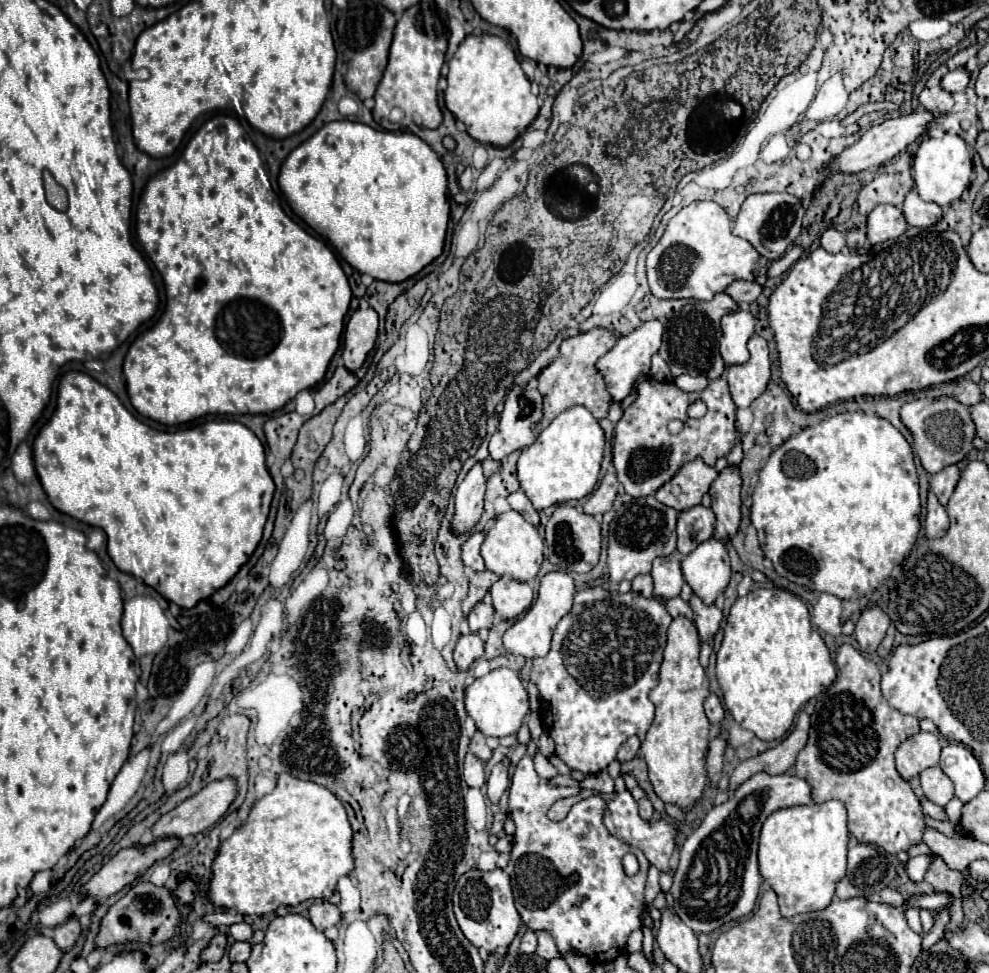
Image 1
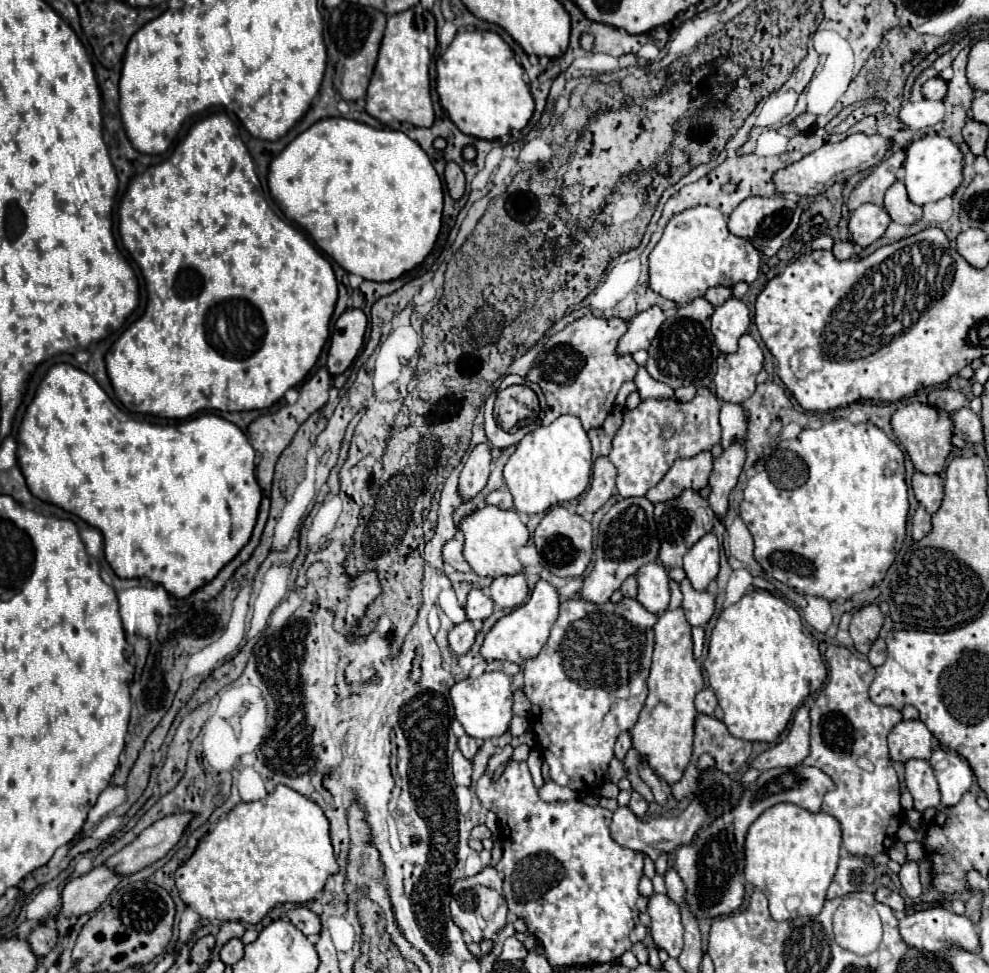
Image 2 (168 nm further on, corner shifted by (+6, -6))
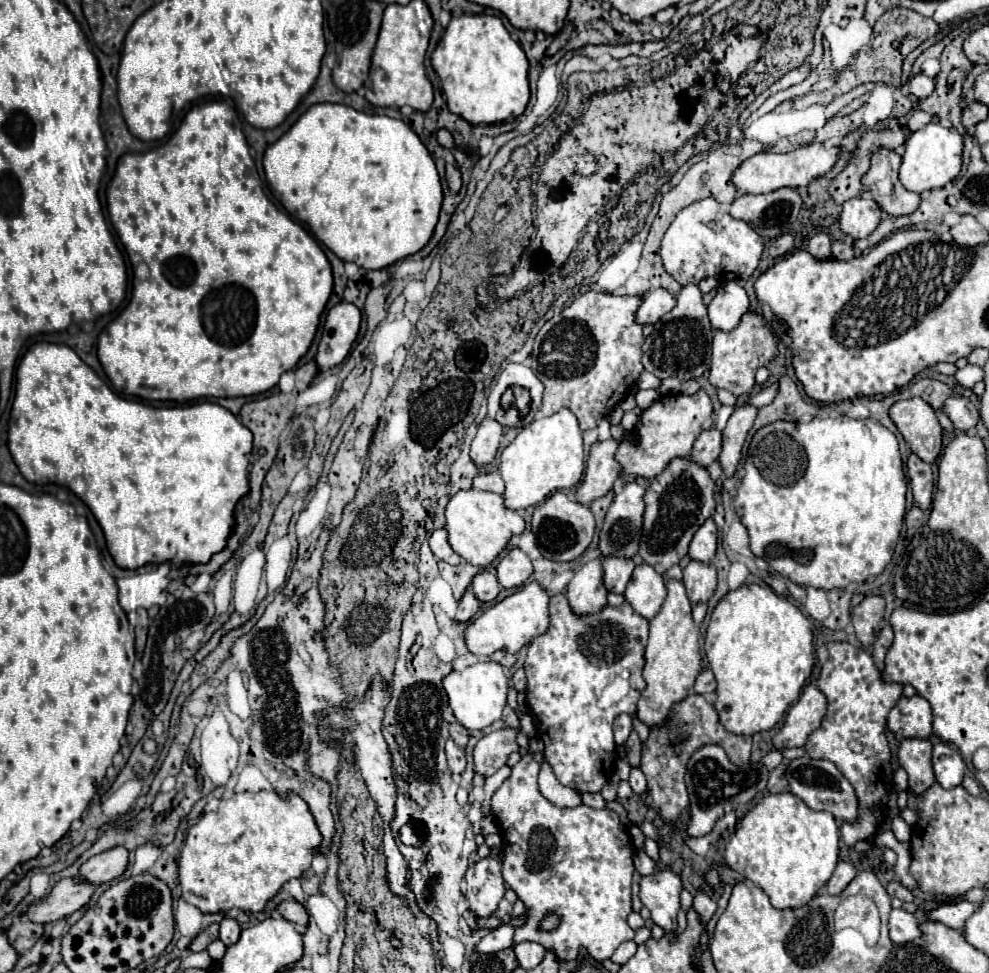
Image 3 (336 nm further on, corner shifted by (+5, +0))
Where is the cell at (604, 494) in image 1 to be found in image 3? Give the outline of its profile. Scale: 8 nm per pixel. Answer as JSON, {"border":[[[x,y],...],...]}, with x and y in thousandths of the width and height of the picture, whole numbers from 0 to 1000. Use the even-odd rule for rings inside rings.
{"border":[[[615,450],[611,454],[603,454],[597,460],[590,491],[582,504],[582,516],[595,520],[599,514],[611,510],[619,504],[621,493],[627,489],[629,481],[623,475],[621,467],[625,462],[625,452]]]}

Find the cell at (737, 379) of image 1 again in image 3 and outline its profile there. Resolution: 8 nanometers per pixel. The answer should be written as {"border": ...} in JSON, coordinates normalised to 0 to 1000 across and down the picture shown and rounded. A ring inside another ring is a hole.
{"border":[[[756,321],[750,325],[748,333],[738,339],[722,339],[720,349],[720,374],[718,374],[718,395],[724,399],[732,399],[742,407],[758,405],[762,399],[762,384],[766,378],[777,376],[779,370],[787,366],[787,347],[783,339],[775,333],[770,323]]]}

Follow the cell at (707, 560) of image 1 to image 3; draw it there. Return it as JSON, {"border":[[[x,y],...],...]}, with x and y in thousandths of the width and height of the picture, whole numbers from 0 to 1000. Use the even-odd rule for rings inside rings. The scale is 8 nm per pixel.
{"border":[[[716,532],[706,547],[702,549],[700,557],[698,557],[698,567],[696,571],[700,576],[708,576],[708,578],[718,578],[722,573],[724,567],[724,539],[720,532]]]}

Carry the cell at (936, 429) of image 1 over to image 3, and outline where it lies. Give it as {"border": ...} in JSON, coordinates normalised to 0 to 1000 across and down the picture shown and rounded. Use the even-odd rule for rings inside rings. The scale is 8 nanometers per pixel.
{"border":[[[932,409],[910,411],[900,419],[900,430],[922,460],[934,475],[944,475],[952,462],[952,438],[940,415]]]}

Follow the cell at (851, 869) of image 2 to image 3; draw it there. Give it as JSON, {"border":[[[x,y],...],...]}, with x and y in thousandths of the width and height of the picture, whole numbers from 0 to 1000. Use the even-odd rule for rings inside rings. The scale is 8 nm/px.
{"border":[[[847,884],[847,890],[845,890],[841,902],[835,909],[835,917],[837,919],[849,919],[859,909],[859,904],[866,900],[866,896],[868,894],[866,894],[863,888],[853,886],[853,884]]]}

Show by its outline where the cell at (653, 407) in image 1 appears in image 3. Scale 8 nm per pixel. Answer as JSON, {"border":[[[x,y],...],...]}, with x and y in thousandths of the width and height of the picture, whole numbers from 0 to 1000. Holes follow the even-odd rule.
{"border":[[[710,399],[700,407],[667,407],[657,419],[649,423],[647,434],[641,440],[643,450],[637,454],[627,454],[623,473],[629,479],[631,495],[641,495],[647,489],[663,491],[679,471],[696,469],[706,446],[716,440],[720,440],[720,413]]]}

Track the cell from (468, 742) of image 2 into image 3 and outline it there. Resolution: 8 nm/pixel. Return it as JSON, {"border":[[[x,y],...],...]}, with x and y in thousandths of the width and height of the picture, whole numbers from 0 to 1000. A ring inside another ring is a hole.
{"border":[[[463,742],[455,744],[455,758],[461,763],[461,767],[465,769],[471,769],[471,763],[473,763],[473,750],[469,746],[465,746]]]}

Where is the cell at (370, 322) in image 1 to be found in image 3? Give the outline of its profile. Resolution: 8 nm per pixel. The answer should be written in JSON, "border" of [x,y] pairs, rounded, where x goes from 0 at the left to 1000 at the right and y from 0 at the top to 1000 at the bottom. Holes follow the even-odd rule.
{"border":[[[342,310],[332,319],[317,368],[323,379],[338,378],[348,372],[361,348],[364,329],[364,319],[354,310]]]}

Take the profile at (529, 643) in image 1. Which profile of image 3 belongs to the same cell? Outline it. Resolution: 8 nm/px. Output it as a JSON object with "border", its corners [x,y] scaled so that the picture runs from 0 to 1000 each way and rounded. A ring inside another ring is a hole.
{"border":[[[534,598],[526,602],[520,610],[512,613],[504,621],[491,625],[485,633],[481,633],[469,647],[471,664],[481,674],[497,674],[502,668],[510,668],[516,672],[524,672],[524,668],[538,660],[538,656],[546,654],[554,645],[554,617],[556,613],[542,598]]]}

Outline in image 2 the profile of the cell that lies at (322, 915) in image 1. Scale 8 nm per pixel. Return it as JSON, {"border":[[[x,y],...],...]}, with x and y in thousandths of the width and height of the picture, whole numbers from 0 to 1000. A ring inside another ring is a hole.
{"border":[[[310,931],[294,935],[292,943],[294,943],[294,950],[298,950],[308,962],[316,962],[325,958],[325,943],[319,937],[314,937]]]}

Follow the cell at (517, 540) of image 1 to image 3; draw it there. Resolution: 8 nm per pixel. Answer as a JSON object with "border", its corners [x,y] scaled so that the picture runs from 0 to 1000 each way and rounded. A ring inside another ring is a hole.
{"border":[[[481,502],[463,504],[451,518],[451,547],[457,565],[479,582],[493,582],[510,565],[512,557],[520,549],[530,547],[530,534],[522,524],[514,524],[506,508],[489,506]]]}

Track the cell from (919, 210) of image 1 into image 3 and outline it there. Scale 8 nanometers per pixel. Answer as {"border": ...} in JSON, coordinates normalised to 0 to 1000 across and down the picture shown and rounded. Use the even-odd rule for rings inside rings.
{"border":[[[888,152],[880,160],[880,173],[872,181],[874,193],[898,222],[916,222],[930,212],[930,201],[916,195],[908,185],[910,160],[904,154]]]}

